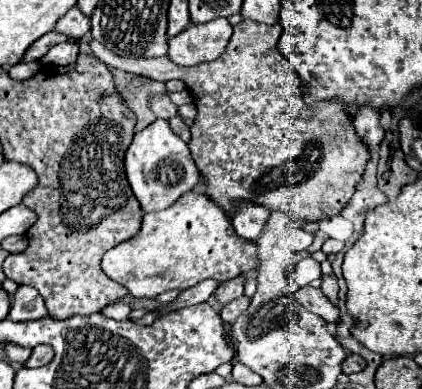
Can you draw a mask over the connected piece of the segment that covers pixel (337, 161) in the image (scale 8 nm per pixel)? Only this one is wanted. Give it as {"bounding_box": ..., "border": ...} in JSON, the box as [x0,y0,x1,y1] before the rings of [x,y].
{"bounding_box":[89,21,369,221],"border":[[[241,21],[233,27],[231,41],[223,55],[215,61],[179,67],[171,63],[167,57],[159,59],[135,59],[135,57],[119,57],[109,53],[99,41],[91,41],[89,47],[93,55],[109,67],[123,69],[135,75],[149,75],[155,81],[181,79],[197,105],[197,117],[191,125],[191,157],[195,165],[205,175],[205,193],[227,213],[235,211],[235,203],[243,199],[251,199],[259,203],[267,203],[279,211],[293,213],[303,221],[317,221],[321,217],[333,217],[341,213],[345,203],[355,193],[357,183],[361,181],[363,169],[369,161],[369,151],[361,145],[351,113],[345,105],[335,105],[335,101],[323,101],[313,107],[303,103],[303,95],[299,91],[299,79],[295,77],[289,61],[279,51],[281,25],[263,25],[255,21]]]}

